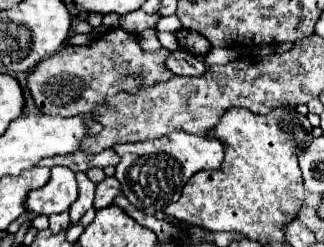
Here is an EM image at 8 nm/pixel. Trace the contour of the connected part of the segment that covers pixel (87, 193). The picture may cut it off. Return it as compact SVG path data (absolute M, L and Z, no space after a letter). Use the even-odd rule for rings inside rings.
M78 171L76 179L78 179L78 185L80 185L80 199L76 203L72 203L72 207L70 207L72 225L78 223L78 219L92 207L94 197L96 197L96 183L86 175L86 171Z

